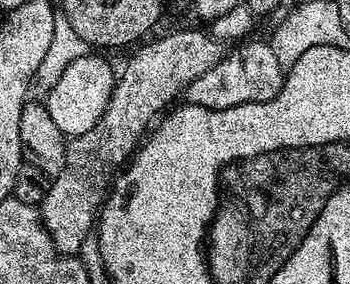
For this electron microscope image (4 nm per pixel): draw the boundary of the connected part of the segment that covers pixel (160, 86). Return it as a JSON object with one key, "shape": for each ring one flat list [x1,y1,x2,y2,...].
{"shape":[[173,30,170,34,163,35,162,38,156,38,138,45,137,55,126,64,122,74,120,71,99,124,95,124,95,128,79,136,69,138,65,143,63,168,51,178,39,207,41,222,46,232,50,234,58,254,80,255,85,237,94,233,95,219,98,217,115,175,130,161,131,155,140,147,151,123,170,105,168,102,172,98,177,98,180,94,182,97,191,83,199,80,203,72,211,72,211,68,215,68,215,64,219,64,219,60,227,53,226,43,222,39,209,32,204,34,201,30]]}

